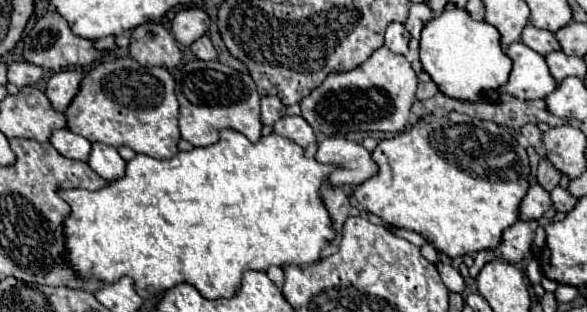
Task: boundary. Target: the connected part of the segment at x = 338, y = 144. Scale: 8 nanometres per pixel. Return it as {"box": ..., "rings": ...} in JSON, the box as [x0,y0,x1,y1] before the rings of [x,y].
{"box":[318,137,378,185],"rings":[[[328,137],[318,145],[320,163],[340,165],[330,173],[332,185],[360,185],[378,173],[378,165],[360,143],[344,137]]]}

